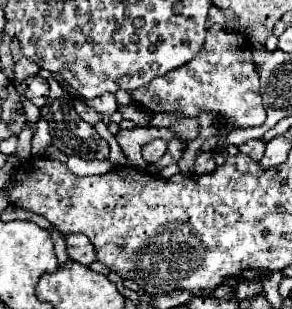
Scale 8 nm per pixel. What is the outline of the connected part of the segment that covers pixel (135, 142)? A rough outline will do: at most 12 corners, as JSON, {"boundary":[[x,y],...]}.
{"boundary":[[167,128],[121,130],[117,142],[133,168],[143,168],[141,148],[155,138],[187,140]]}

